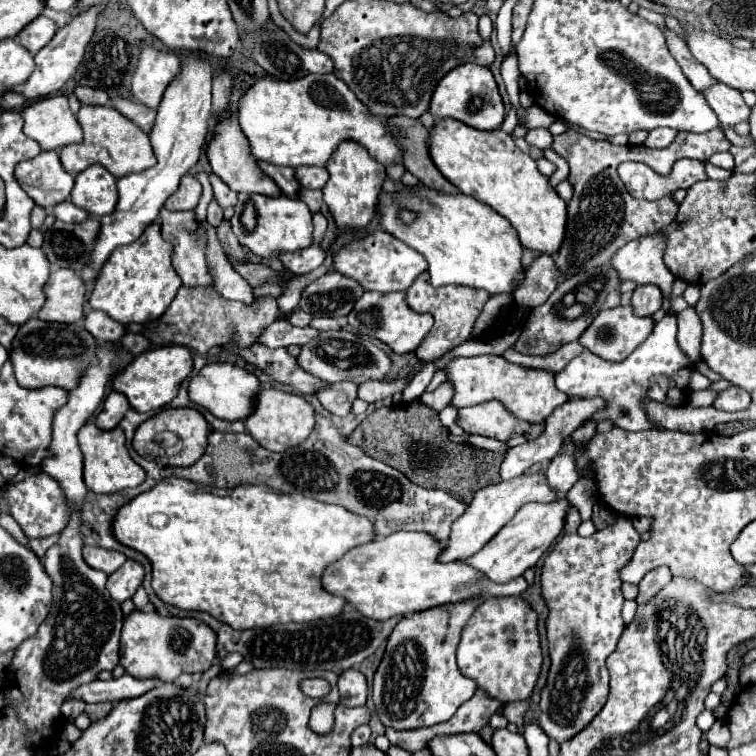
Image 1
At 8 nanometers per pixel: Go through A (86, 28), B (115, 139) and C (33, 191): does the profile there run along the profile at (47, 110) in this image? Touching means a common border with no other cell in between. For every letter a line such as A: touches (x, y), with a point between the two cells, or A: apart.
A: touches (44, 96)
B: touches (82, 134)
C: touches (50, 150)

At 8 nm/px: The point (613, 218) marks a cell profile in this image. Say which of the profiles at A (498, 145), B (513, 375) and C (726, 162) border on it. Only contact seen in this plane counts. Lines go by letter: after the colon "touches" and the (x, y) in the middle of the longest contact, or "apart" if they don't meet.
A: touches (565, 230)
B: apart
C: touches (717, 152)

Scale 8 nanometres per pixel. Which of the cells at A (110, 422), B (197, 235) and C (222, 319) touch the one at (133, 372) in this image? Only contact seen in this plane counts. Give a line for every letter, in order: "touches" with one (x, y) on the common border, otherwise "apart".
A: touches (124, 396)
B: apart
C: touches (176, 343)

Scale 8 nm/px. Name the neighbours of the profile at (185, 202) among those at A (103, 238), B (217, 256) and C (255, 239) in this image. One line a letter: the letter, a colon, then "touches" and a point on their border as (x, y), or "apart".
A: touches (175, 190)
B: apart
C: apart

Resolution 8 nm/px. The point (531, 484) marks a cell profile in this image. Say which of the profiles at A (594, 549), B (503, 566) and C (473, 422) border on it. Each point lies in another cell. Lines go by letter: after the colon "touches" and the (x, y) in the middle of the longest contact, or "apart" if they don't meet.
A: apart
B: touches (508, 523)
C: apart

